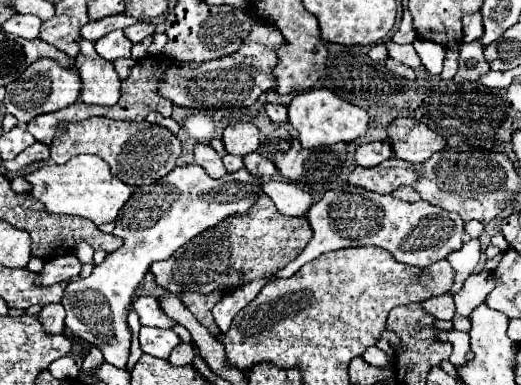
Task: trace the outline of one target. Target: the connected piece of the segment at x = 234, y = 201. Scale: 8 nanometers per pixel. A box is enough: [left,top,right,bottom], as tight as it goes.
[61,164,259,368]

